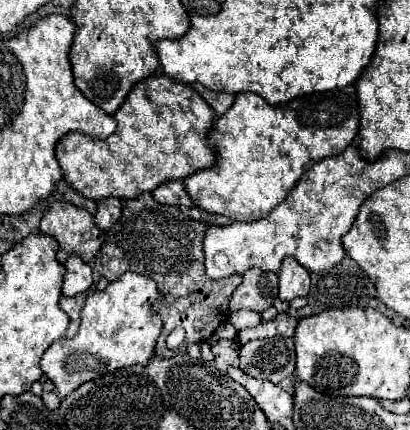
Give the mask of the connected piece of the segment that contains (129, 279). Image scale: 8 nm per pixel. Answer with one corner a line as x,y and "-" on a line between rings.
125,272
121,274
115,282
111,282
105,290
95,290
91,298
87,298
83,310
81,310
81,326
75,338
59,338
55,340
43,354
41,358
41,368
45,376
55,384
55,390
61,398
77,390
81,384
99,378
103,372
115,372
121,368
129,368
135,364
147,366
149,360
155,354
155,342
161,334
163,320
161,316
153,310
153,304
161,298
161,292
157,284
151,278
145,278
143,274
135,272

